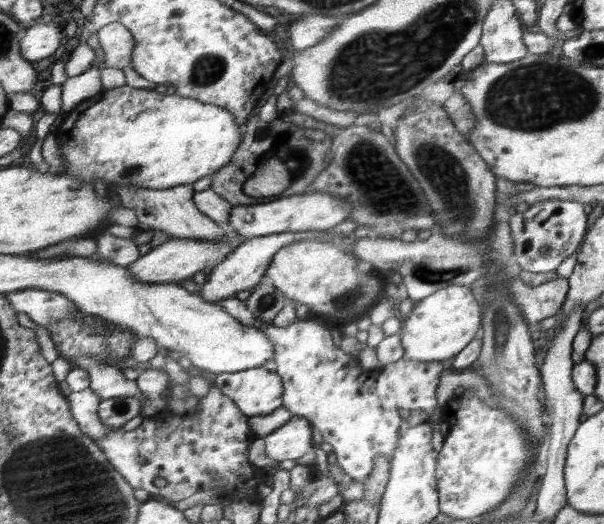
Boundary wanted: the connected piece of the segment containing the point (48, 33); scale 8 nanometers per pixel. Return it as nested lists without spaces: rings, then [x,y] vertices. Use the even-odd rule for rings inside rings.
[[[37,24],[25,31],[21,52],[25,60],[39,61],[51,56],[61,42],[61,28],[55,24]]]

